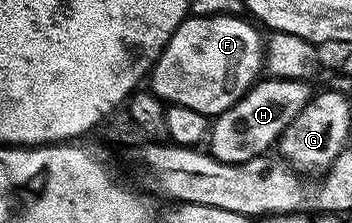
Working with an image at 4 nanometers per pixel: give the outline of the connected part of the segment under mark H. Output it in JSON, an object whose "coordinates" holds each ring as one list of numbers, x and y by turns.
{"coordinates":[[287,78,258,79,257,83,227,109,223,115,212,121,207,137,207,151,219,162,238,164,256,156,264,156,281,139,283,130,295,122,299,110,315,95,315,88,308,79,288,80]]}

